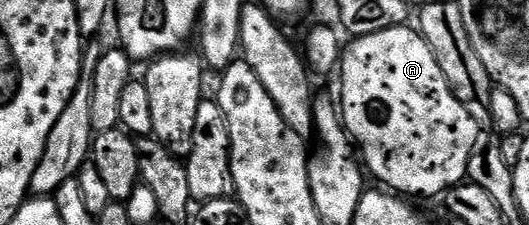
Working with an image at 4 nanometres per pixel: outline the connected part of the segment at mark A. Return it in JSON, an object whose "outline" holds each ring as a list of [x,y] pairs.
{"outline":[[[398,27],[395,29],[375,31],[366,37],[358,37],[350,40],[350,45],[348,42],[339,66],[339,74],[341,73],[339,108],[341,110],[341,119],[345,122],[346,131],[359,146],[359,153],[363,158],[364,168],[368,170],[370,174],[373,172],[374,175],[382,181],[380,184],[384,186],[386,190],[392,191],[397,195],[408,195],[410,198],[433,197],[436,193],[437,196],[444,194],[446,189],[451,189],[454,185],[462,184],[462,182],[466,180],[469,171],[471,151],[475,147],[475,143],[479,140],[479,132],[477,133],[477,121],[473,118],[472,112],[474,110],[470,108],[470,106],[464,105],[463,102],[454,95],[451,91],[451,87],[447,83],[447,79],[443,75],[443,71],[439,71],[439,63],[431,51],[431,47],[425,42],[425,38],[421,36],[416,28],[409,28],[410,27]]]}

